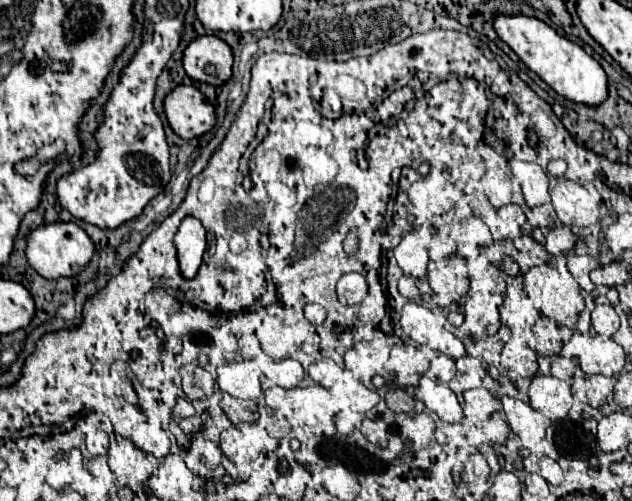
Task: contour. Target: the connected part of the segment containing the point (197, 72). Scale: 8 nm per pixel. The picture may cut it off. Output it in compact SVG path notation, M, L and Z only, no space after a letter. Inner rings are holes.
M214 34L194 38L184 50L184 70L190 78L208 84L224 84L232 74L232 50ZM206 66L214 66L214 74L206 72Z

